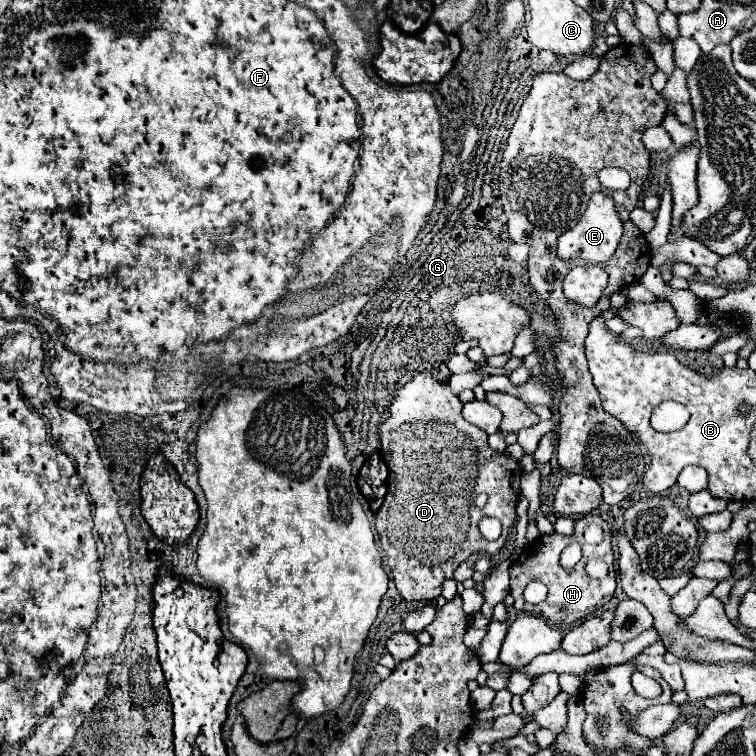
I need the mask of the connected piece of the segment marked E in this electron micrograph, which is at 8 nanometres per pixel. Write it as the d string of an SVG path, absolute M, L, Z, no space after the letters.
M595 192L591 196L591 200L587 204L587 210L583 212L581 220L559 238L557 258L561 258L561 260L594 259L595 264L604 263L613 256L617 244L621 240L621 234L623 234L623 222L617 216L615 200L611 196L607 196L605 192Z

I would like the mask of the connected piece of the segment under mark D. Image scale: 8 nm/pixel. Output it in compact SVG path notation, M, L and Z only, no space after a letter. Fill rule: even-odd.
M335 342L321 348L321 380L305 380L305 394L315 396L323 408L333 414L341 438L345 440L349 458L353 458L353 472L365 464L365 458L379 454L389 468L389 490L383 500L383 518L379 518L379 540L387 556L387 566L393 574L395 586L405 600L433 600L441 596L441 582L451 578L455 568L471 554L495 556L513 526L519 498L519 462L507 454L493 452L487 444L487 434L479 432L473 424L463 420L463 404L449 386L439 380L437 372L425 372L425 376L413 376L409 382L401 380L369 380L359 368L335 368ZM485 492L489 496L483 508L475 506L475 496ZM487 516L495 516L503 522L503 534L499 540L485 540L479 534L479 522Z

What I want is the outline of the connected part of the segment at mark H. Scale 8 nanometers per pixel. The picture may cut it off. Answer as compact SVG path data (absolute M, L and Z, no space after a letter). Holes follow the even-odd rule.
M587 514L575 522L575 534L573 536L561 536L561 534L551 534L551 536L541 536L535 542L527 544L523 554L519 556L519 566L517 560L511 564L511 596L515 598L515 610L517 612L527 612L533 616L541 616L551 624L573 624L581 618L591 616L597 612L605 602L613 598L615 592L615 570L613 570L613 550L611 550L611 530L609 524L595 514ZM587 524L599 524L605 530L605 540L599 546L591 546L583 540L583 530ZM571 542L579 542L583 550L583 558L573 566L573 568L561 568L559 566L559 556L561 550L567 548ZM529 580L539 580L549 588L549 596L545 602L533 606L523 600L523 588L529 584Z

